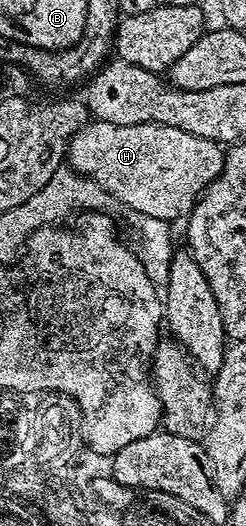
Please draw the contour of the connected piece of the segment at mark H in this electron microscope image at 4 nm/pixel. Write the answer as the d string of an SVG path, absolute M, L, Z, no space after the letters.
M92 120L72 138L68 146L67 161L76 173L94 179L107 192L109 199L116 201L117 198L122 205L137 210L144 218L157 218L172 224L175 223L175 218L184 220L192 213L206 187L222 172L225 153L225 147L221 143L166 124L147 122L123 126Z

